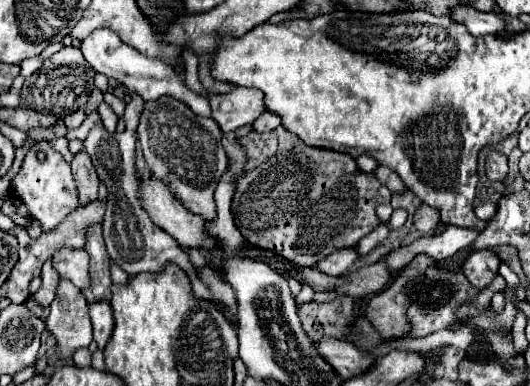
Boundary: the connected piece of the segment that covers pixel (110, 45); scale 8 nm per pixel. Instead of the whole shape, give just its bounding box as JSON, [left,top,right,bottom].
[80,29,210,117]

